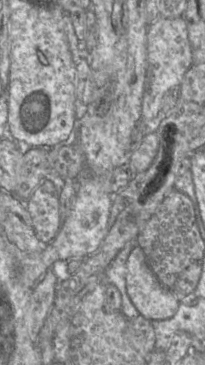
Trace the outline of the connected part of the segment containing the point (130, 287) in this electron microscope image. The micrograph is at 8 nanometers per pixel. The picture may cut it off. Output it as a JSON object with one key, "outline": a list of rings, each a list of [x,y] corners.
{"outline":[[[137,245],[128,256],[125,278],[127,295],[145,319],[165,320],[175,315],[178,299],[160,284]]]}

